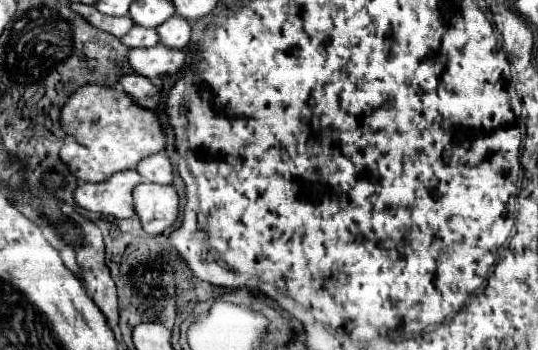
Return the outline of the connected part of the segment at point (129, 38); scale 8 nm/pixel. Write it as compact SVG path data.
M131 27L131 31L127 35L123 35L119 39L125 47L133 49L133 47L155 47L159 43L159 37L157 37L157 31L155 29L145 29L145 27Z

